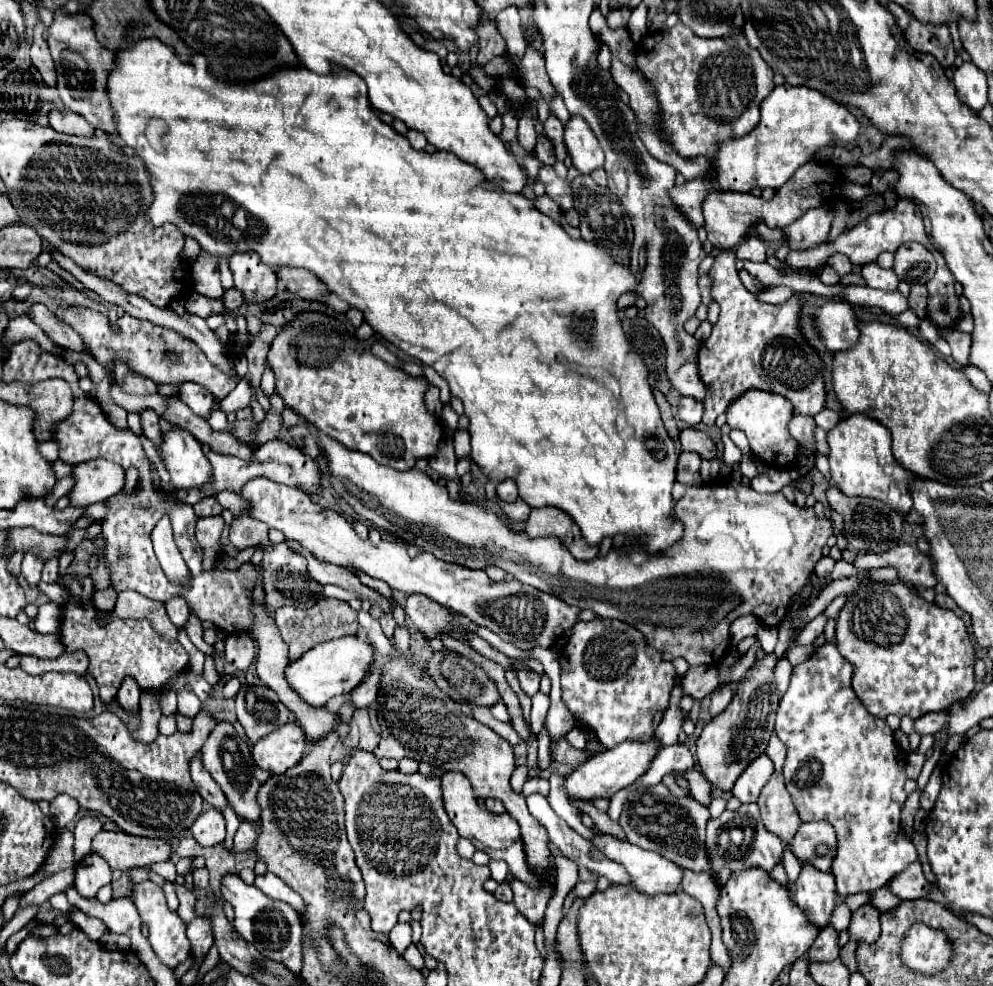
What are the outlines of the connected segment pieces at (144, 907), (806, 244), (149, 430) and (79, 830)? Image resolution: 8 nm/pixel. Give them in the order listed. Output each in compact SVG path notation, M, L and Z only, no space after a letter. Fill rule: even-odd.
M153 881L137 883L137 885L133 885L129 889L129 899L137 907L141 923L149 929L149 943L151 943L155 955L159 957L159 961L163 965L167 965L169 969L175 969L179 963L185 963L191 957L191 943L187 939L187 935L185 935L187 923L175 911L169 909L161 885L153 883Z
M817 207L809 209L799 221L785 227L785 237L789 237L789 247L795 251L811 249L823 241L827 241L829 227L833 223L833 209Z
M145 409L141 411L141 427L143 427L143 435L147 435L155 445L161 439L161 429L159 429L159 417L153 409Z
M85 815L85 817L81 817L79 821L77 821L77 825L75 825L75 845L73 845L73 853L75 853L75 863L73 863L73 867L83 859L83 857L87 857L89 853L91 853L91 841L93 841L93 837L97 835L97 831L101 831L101 821L97 819L97 817L93 817L93 815Z

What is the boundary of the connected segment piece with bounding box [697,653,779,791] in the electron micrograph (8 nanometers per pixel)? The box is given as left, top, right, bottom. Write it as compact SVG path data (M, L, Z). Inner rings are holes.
M775 653L767 655L761 663L755 663L747 677L741 679L737 693L733 697L733 705L729 705L729 709L725 709L721 717L713 717L697 739L697 763L701 775L721 791L733 789L735 781L745 771L745 767L765 751L767 741L773 733L775 711L779 705L773 679L775 663L777 663Z

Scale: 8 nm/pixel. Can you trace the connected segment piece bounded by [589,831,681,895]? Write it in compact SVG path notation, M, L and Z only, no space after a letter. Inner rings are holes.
M595 831L595 835L589 841L593 843L595 849L603 851L605 857L609 857L611 861L615 861L615 863L619 863L619 865L625 867L625 871L627 871L627 875L631 879L631 885L639 893L661 895L661 893L675 893L675 891L679 891L679 885L681 885L681 867L673 865L671 861L665 861L665 857L661 857L659 853L641 849L637 845L631 845L629 841L621 841L617 837L601 833L601 831Z

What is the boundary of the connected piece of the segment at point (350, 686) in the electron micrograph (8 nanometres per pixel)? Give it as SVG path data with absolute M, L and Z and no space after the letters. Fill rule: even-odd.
M341 637L335 641L325 641L309 649L303 657L289 663L285 669L285 679L291 689L311 707L323 707L335 695L351 693L371 671L375 653L373 647L357 637Z

